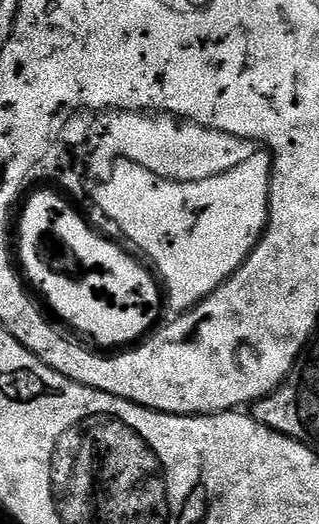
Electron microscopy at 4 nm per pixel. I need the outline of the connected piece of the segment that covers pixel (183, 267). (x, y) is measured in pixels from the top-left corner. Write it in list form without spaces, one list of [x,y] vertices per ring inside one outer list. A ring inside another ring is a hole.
[[[256,157],[240,166],[236,173],[195,185],[167,184],[135,165],[120,164],[115,177],[98,189],[98,199],[107,213],[115,217],[115,222],[119,221],[123,229],[159,261],[159,269],[163,269],[163,277],[167,277],[167,285],[171,285],[171,305],[182,315],[217,291],[217,287],[224,285],[246,263],[265,226],[266,192],[266,158]]]

